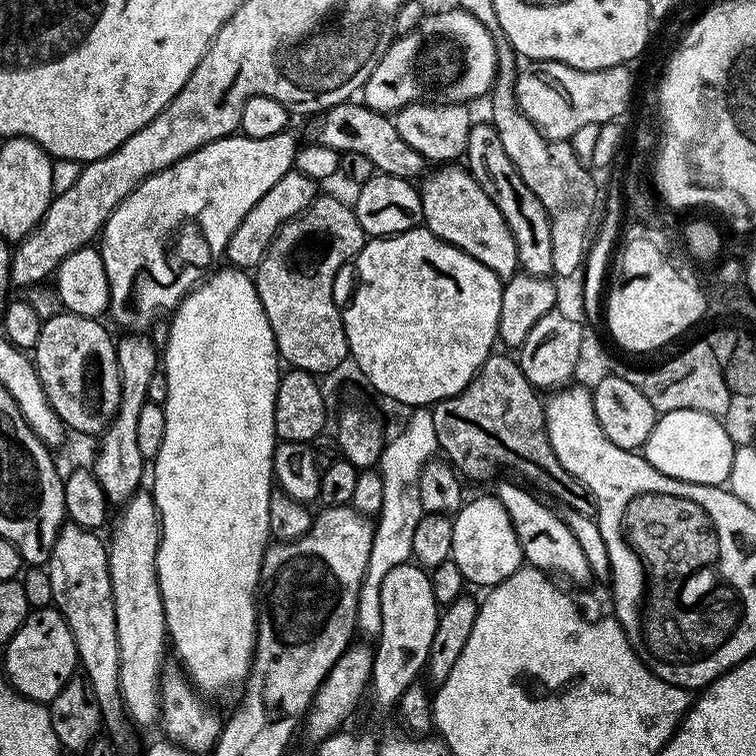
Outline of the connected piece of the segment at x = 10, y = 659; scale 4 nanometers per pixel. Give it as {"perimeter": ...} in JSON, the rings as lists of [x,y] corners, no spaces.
{"perimeter":[[[32,608],[22,622],[18,634],[3,649],[4,668],[8,683],[26,698],[41,702],[50,702],[66,686],[68,679],[78,668],[74,638],[70,626],[55,608]]]}

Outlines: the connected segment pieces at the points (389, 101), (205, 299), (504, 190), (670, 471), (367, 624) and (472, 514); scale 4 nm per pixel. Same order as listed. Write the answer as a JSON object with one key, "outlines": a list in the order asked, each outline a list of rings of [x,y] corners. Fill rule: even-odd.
{"outlines":[[[[449,6],[445,12],[429,11],[416,28],[404,35],[397,35],[391,46],[382,54],[378,66],[374,66],[374,74],[362,89],[363,103],[376,112],[395,114],[407,104],[421,102],[439,102],[441,104],[463,104],[468,100],[476,100],[479,96],[487,97],[492,91],[492,83],[496,80],[496,45],[492,40],[493,33],[474,18],[466,10]]],[[[224,266],[201,280],[171,313],[170,321],[169,338],[162,349],[168,387],[163,404],[166,438],[150,468],[150,491],[160,515],[156,573],[171,651],[176,651],[179,667],[193,685],[209,694],[243,685],[252,668],[260,571],[264,549],[270,543],[272,455],[278,443],[274,402],[282,361],[256,293],[256,281],[239,268]]],[[[490,122],[473,123],[463,159],[478,186],[486,190],[490,202],[502,210],[502,218],[506,218],[506,226],[510,226],[510,234],[514,234],[520,268],[535,276],[551,277],[554,242],[550,239],[550,218],[546,214],[546,206],[542,206],[542,202],[538,202],[538,194],[534,194],[534,190],[522,182],[522,174],[518,174],[514,162],[510,162],[510,154],[506,154],[502,147],[502,138],[498,138],[498,130],[494,125]]],[[[674,410],[657,419],[650,438],[644,443],[642,455],[670,478],[691,484],[723,485],[727,481],[737,446],[732,443],[723,423],[698,410]]],[[[416,406],[402,430],[385,443],[376,463],[376,470],[382,478],[382,506],[376,516],[373,527],[370,556],[367,559],[366,574],[359,588],[356,607],[356,626],[362,633],[379,635],[382,624],[381,586],[386,574],[395,566],[407,563],[411,559],[415,527],[426,514],[419,497],[421,470],[439,451],[437,435],[434,429],[433,414],[429,407]]],[[[495,495],[476,496],[464,503],[452,516],[452,561],[462,570],[465,581],[469,585],[481,584],[484,590],[502,583],[510,574],[514,574],[525,563],[522,546],[518,542],[518,534],[514,534],[514,526],[506,508]]]]}

